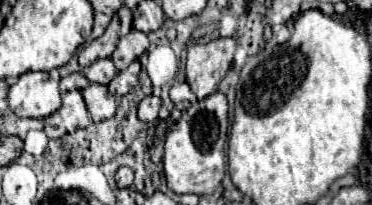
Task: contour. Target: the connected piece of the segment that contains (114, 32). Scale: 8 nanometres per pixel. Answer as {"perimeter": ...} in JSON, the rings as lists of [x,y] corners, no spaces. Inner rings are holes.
{"perimeter":[[[114,16],[112,22],[110,22],[110,26],[106,28],[106,32],[100,38],[92,40],[88,46],[84,46],[78,52],[78,64],[82,68],[86,68],[86,66],[90,66],[92,62],[96,62],[100,58],[110,58],[112,52],[114,52],[114,48],[116,48],[116,44],[118,44],[118,40],[120,40],[120,36],[122,36],[120,18]]]}

